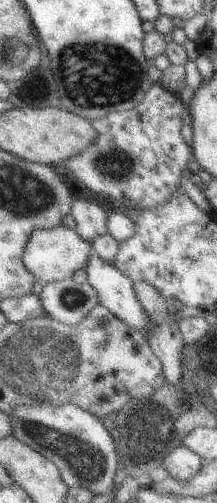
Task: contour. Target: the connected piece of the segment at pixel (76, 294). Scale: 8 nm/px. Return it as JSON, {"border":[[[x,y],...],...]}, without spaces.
{"border":[[[72,278],[44,284],[40,299],[46,314],[66,325],[79,324],[99,304],[93,286],[88,282],[79,284]]]}

